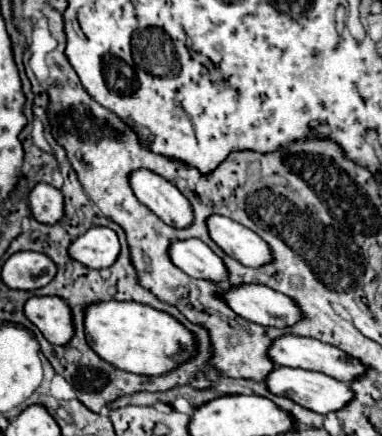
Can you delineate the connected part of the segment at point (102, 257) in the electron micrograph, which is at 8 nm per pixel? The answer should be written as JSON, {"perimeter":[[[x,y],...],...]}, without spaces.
{"perimeter":[[[101,225],[91,227],[85,235],[77,237],[69,247],[69,255],[91,269],[111,267],[117,261],[119,251],[121,243],[117,233]]]}

